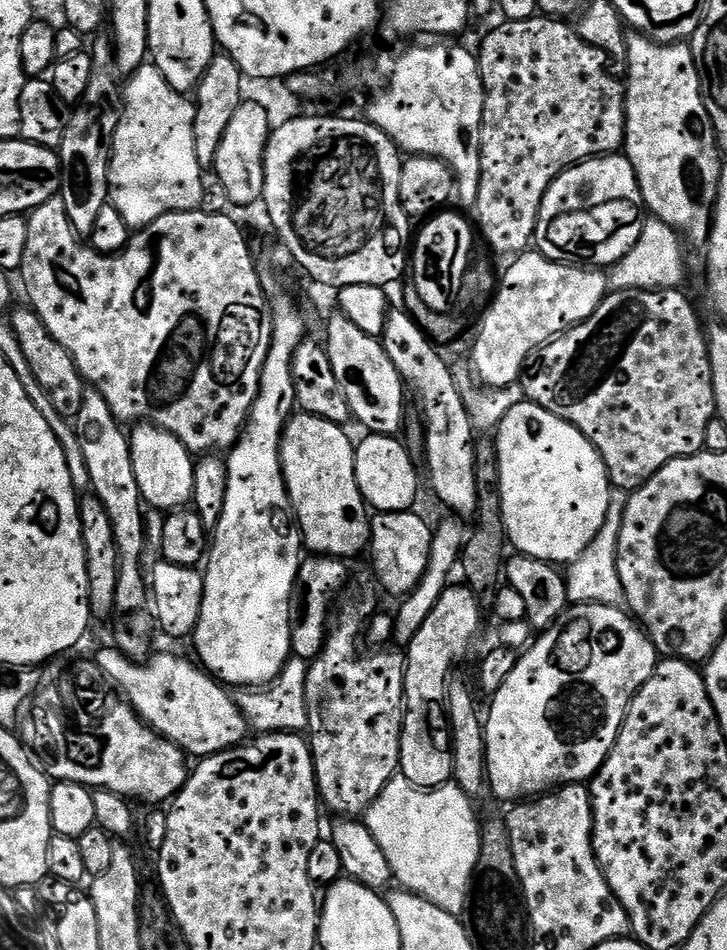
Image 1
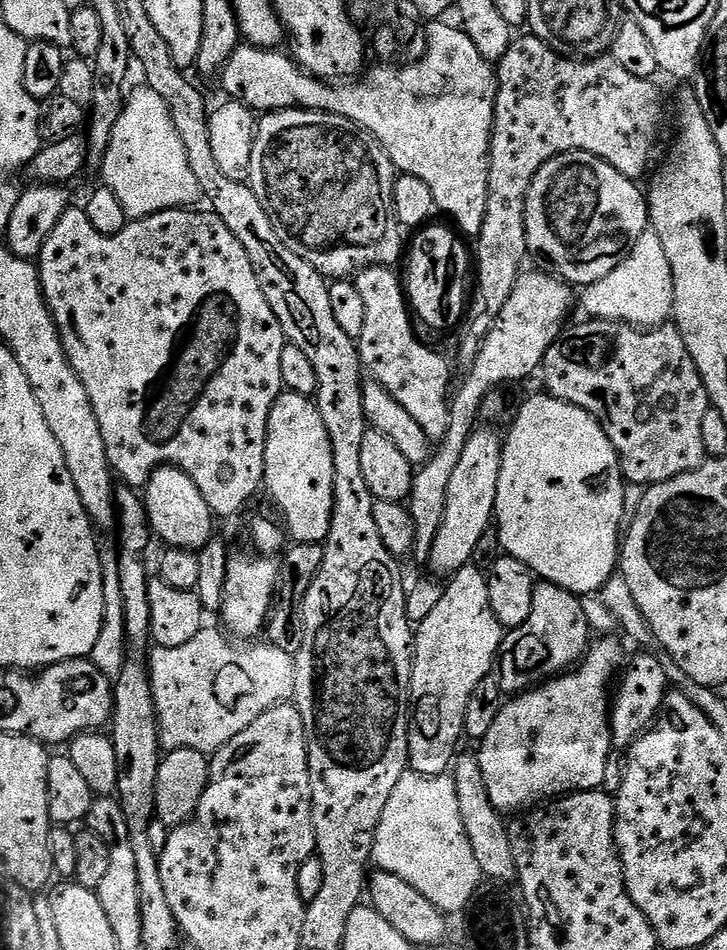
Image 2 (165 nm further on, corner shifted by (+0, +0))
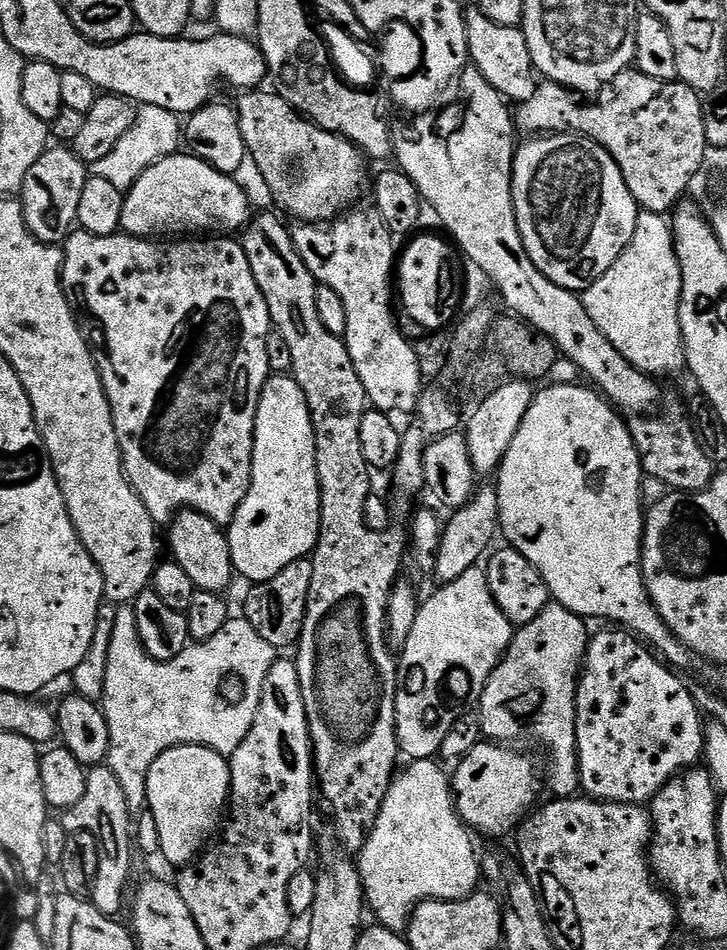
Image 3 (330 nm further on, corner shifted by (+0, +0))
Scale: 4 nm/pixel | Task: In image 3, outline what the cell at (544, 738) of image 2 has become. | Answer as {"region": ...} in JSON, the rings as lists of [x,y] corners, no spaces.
{"region":[[[481,742],[470,750],[455,765],[456,773],[450,776],[452,795],[456,802],[456,812],[473,833],[484,836],[504,836],[515,833],[524,817],[529,815],[536,800],[536,768],[528,756],[515,752],[515,747],[500,742]]]}

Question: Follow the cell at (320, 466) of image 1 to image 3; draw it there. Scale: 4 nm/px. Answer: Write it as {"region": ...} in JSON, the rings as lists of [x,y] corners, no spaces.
{"region":[[[272,374],[258,402],[250,490],[226,528],[235,575],[245,576],[252,584],[274,578],[290,562],[311,557],[320,531],[314,426],[306,394],[295,376]]]}

